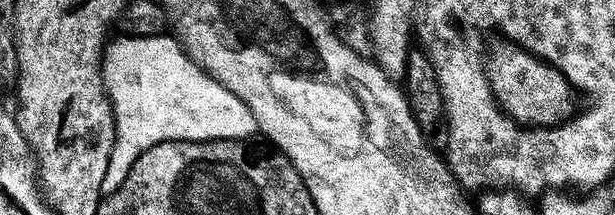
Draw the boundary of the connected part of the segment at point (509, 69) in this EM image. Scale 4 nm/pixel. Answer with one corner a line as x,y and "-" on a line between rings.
503,46
493,54
489,58
491,91
498,100
499,107
514,122
528,128
546,128
558,126
572,117
572,83
566,74
556,67
555,71
553,67
546,66
542,57
534,58
529,51
522,50
519,46

